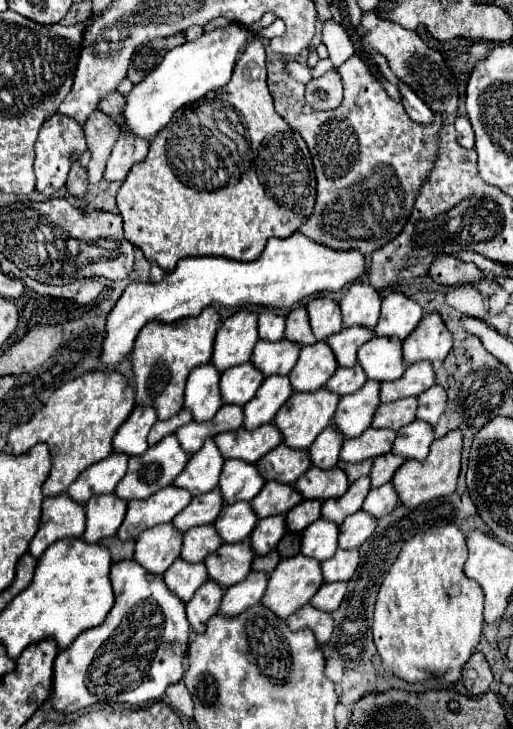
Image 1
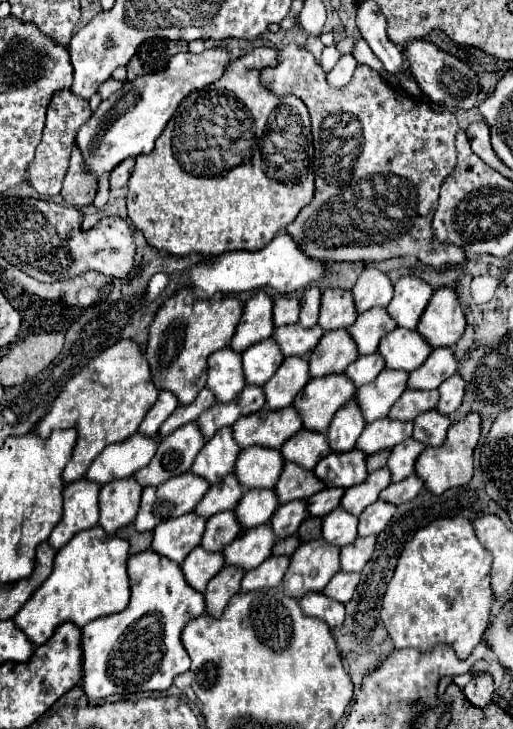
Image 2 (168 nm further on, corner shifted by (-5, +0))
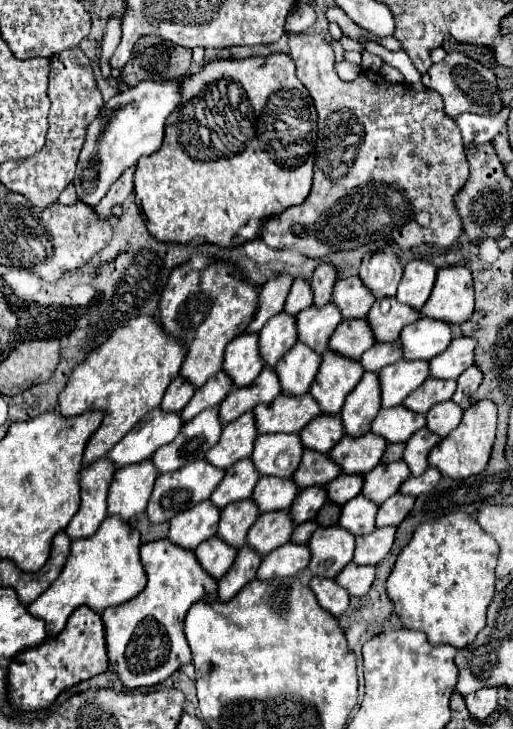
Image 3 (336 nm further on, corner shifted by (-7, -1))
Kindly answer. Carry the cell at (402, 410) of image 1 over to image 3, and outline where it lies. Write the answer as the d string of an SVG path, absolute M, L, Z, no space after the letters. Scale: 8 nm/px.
M426 379L408 399L404 399L404 407L416 413L426 413L432 405L448 401L452 393L456 391L456 381L438 381L438 379Z

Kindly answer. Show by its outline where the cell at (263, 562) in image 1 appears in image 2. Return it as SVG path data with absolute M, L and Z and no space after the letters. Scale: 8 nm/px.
M292 534L292 536L288 536L288 538L282 538L282 540L278 540L278 542L276 542L276 546L274 546L274 554L292 556L298 544L300 544L300 538L298 538L298 534Z

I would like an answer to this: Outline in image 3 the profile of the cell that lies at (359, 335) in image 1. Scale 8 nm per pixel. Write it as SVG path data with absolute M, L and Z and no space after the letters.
M394 297L378 299L366 317L376 343L394 343L402 327L414 323L416 319L420 319L420 313L412 311L412 307L396 303Z

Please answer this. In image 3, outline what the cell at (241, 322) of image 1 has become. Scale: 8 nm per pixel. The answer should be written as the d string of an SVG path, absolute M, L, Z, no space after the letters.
M280 275L280 277L272 277L258 295L258 311L252 319L252 323L248 325L246 333L258 333L266 321L274 315L278 315L284 309L284 301L288 297L292 285L292 277L290 275Z

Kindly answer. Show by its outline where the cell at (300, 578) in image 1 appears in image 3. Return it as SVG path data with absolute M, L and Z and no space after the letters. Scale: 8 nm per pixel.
M318 527L308 549L314 555L314 577L334 579L354 555L354 535L342 531L342 527Z

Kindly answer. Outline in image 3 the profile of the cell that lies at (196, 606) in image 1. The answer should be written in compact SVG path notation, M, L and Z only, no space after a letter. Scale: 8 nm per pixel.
M250 547L238 549L234 565L228 569L228 573L218 579L218 601L226 603L230 601L246 583L250 583L256 577L256 569L260 565L262 557L256 555Z

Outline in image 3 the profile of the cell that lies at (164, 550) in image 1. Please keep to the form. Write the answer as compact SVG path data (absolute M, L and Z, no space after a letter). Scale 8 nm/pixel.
M212 501L198 503L192 511L184 511L184 515L176 515L170 523L168 539L182 549L196 549L202 541L216 535L220 521L220 509L212 507Z

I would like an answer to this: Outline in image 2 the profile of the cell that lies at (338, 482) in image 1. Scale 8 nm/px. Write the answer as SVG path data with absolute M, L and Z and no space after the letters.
M350 450L350 452L330 452L318 466L314 468L314 474L322 478L322 482L330 486L340 486L340 488L350 488L354 484L364 482L368 476L366 470L366 454L362 450Z

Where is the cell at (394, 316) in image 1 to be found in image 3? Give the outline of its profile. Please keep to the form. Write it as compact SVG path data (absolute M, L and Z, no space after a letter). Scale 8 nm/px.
M410 261L404 267L404 275L398 287L398 303L404 303L416 311L428 301L436 281L436 267L428 261Z

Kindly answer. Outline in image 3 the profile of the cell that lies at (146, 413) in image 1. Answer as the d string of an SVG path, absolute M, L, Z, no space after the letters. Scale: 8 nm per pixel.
M176 377L174 383L168 387L160 409L180 413L186 407L186 403L192 399L192 395L194 395L194 387L188 381L184 381L182 377Z

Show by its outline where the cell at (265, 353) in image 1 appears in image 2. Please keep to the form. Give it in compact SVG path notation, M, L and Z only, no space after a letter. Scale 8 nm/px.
M290 324L290 326L282 326L274 330L274 340L280 344L284 356L302 356L308 358L314 350L314 346L320 342L324 330L320 326L312 326L310 330Z

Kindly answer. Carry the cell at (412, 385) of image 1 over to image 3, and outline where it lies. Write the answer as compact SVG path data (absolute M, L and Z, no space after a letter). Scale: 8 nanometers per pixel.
M456 335L446 351L436 355L436 359L430 359L430 375L432 379L456 379L460 377L472 363L474 363L474 347L476 341L468 339L464 335Z

